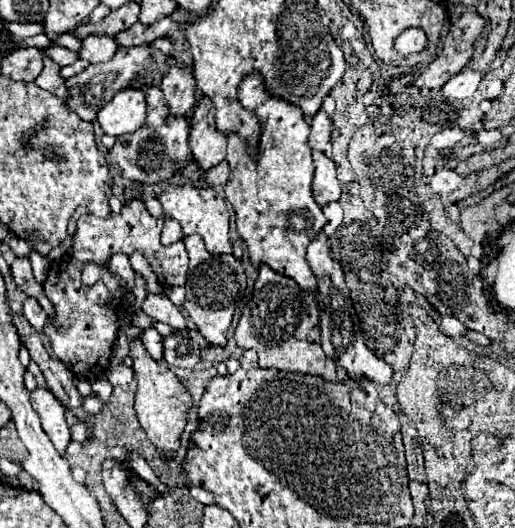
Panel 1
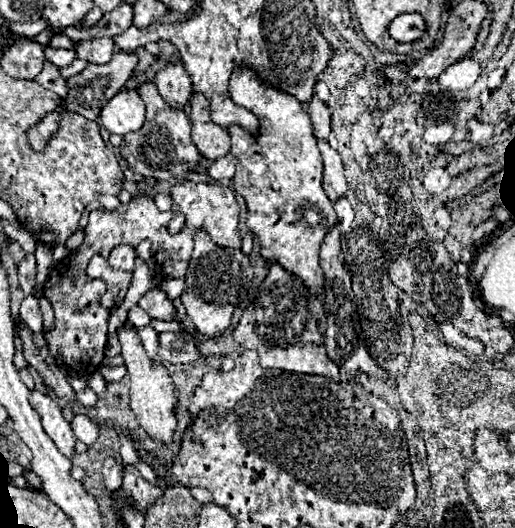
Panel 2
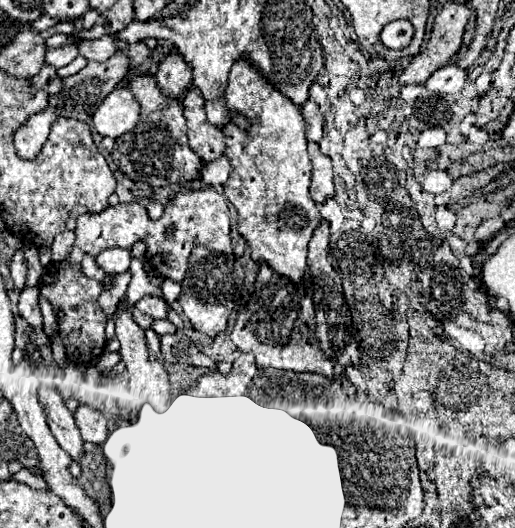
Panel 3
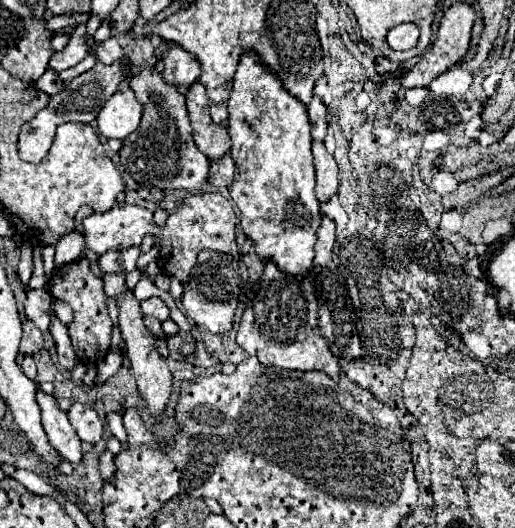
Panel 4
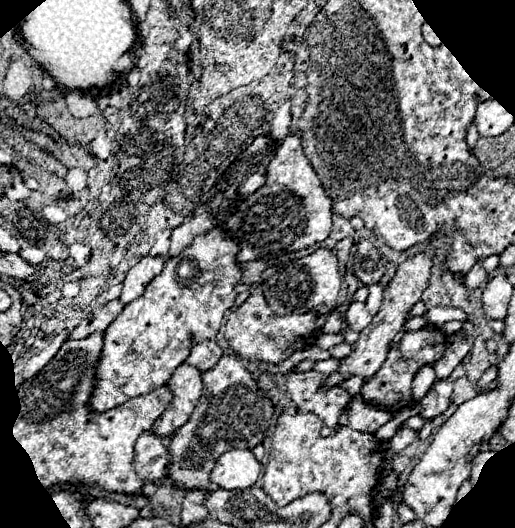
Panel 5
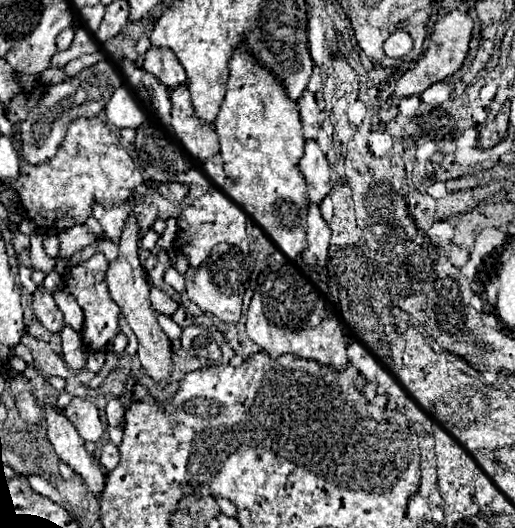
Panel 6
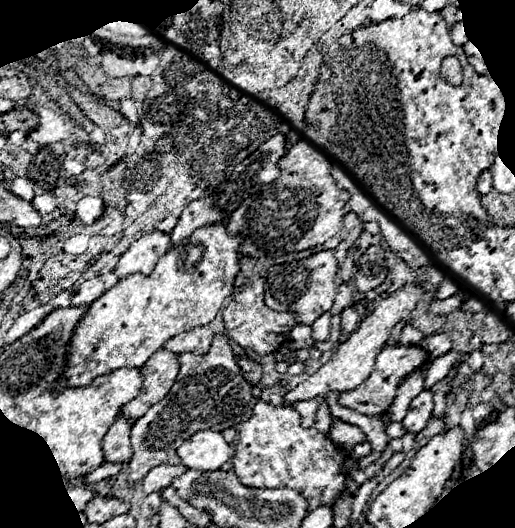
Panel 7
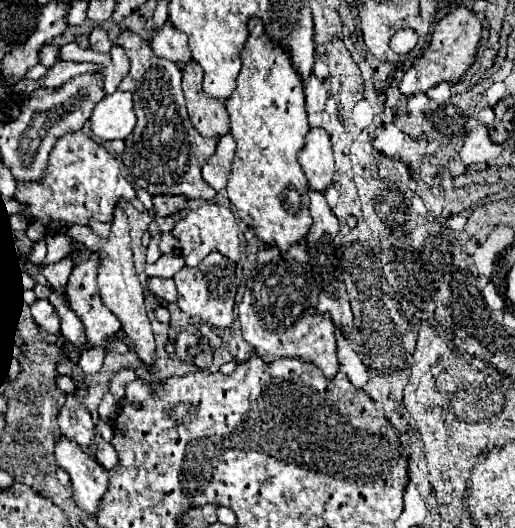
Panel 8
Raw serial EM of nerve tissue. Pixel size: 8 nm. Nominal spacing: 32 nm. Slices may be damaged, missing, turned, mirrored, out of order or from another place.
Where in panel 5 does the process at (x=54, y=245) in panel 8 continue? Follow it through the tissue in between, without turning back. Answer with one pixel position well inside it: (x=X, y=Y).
(x=364, y=418)

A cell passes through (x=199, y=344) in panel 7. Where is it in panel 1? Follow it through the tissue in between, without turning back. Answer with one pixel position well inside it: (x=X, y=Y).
(x=219, y=176)

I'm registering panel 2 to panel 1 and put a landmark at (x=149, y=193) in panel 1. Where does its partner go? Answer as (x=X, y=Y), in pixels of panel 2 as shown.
(x=157, y=187)

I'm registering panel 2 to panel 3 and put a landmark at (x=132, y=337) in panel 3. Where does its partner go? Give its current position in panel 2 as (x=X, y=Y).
(x=132, y=338)

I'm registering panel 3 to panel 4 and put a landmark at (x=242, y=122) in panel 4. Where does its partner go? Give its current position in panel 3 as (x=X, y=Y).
(x=237, y=121)

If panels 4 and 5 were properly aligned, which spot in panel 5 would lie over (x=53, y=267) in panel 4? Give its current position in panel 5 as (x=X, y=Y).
(x=392, y=418)

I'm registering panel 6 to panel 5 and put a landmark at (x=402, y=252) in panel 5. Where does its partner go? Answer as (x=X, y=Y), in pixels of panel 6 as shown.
(x=185, y=376)

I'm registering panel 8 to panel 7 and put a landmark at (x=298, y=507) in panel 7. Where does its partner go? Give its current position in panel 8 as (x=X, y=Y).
(x=22, y=166)

